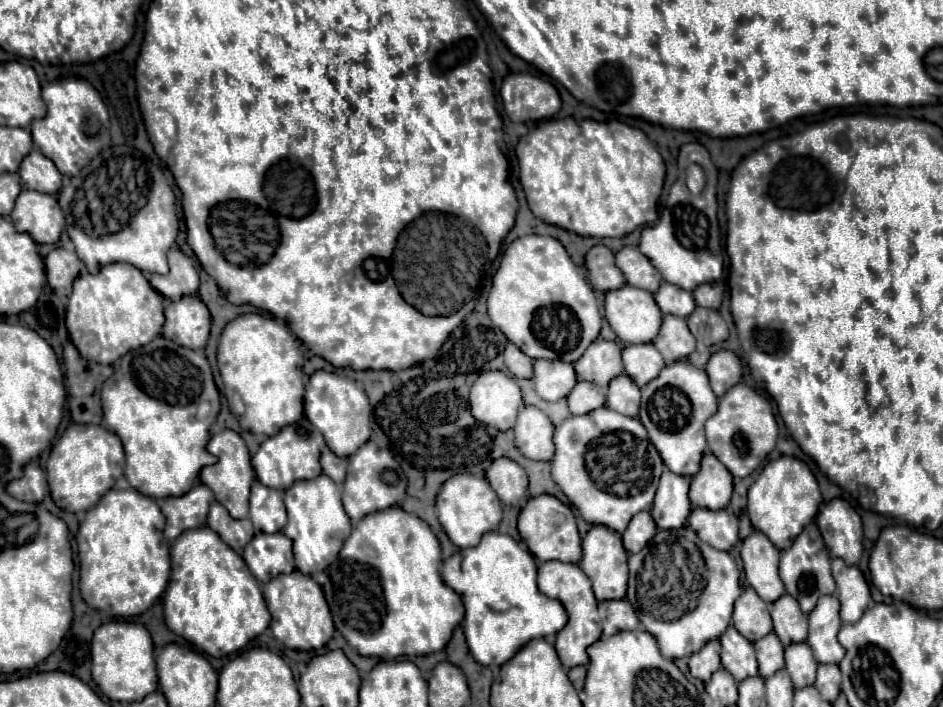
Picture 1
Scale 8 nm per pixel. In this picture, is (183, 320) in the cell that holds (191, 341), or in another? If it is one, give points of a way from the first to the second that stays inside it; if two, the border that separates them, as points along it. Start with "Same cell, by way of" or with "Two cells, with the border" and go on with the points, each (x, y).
Same cell, by way of (183, 333)

